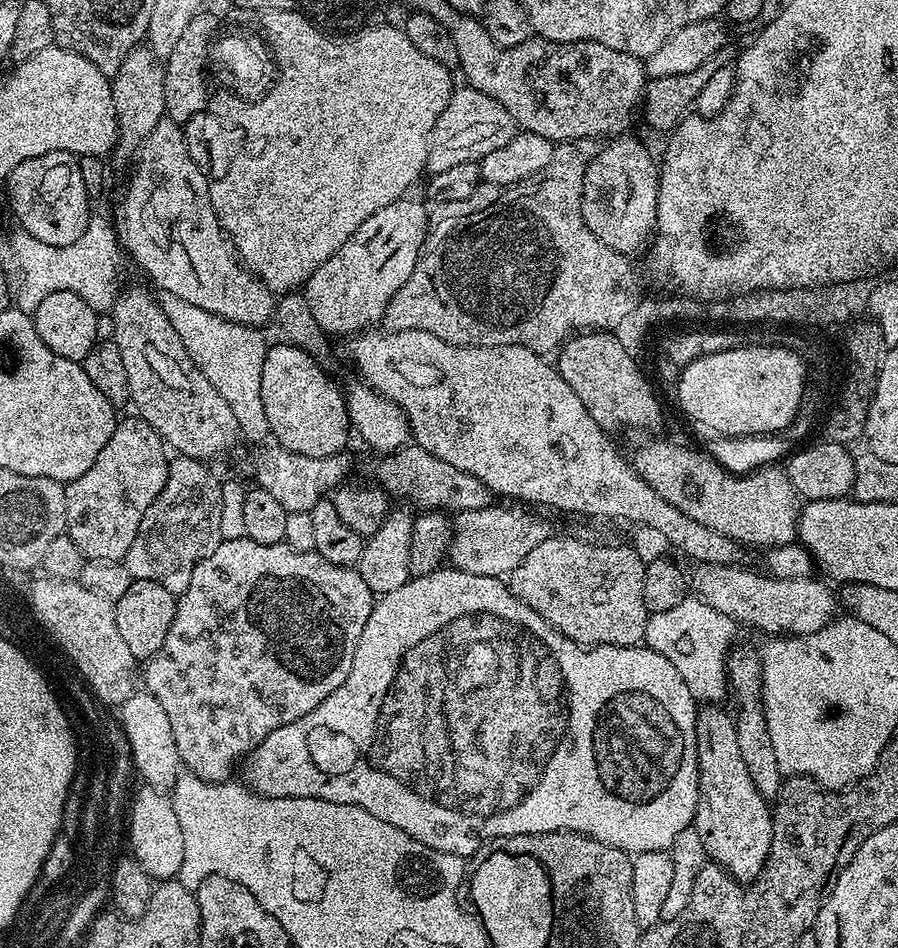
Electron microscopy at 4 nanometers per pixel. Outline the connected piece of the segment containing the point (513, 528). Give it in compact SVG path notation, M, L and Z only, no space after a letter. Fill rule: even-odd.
M483 508L461 512L455 517L454 531L450 545L450 560L455 567L479 576L507 577L515 570L522 558L534 550L534 546L546 542L554 534L554 528L548 520L535 516L535 511L514 508ZM528 511L528 512L523 512Z

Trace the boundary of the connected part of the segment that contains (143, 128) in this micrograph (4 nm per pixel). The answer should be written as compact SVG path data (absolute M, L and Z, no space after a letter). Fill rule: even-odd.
M138 46L122 62L122 66L111 77L112 97L116 121L120 127L118 147L114 156L120 160L131 161L137 155L140 144L158 126L160 120L166 116L166 86L164 85L164 65L155 52L147 47Z

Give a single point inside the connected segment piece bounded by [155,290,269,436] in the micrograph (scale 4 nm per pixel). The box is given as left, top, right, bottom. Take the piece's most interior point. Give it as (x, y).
(231, 355)

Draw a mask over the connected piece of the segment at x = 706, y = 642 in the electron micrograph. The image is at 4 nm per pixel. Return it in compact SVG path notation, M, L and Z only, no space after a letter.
M689 598L670 610L651 613L643 643L674 665L698 702L720 702L730 692L727 666L736 630L737 625L726 614L714 610L702 599Z

